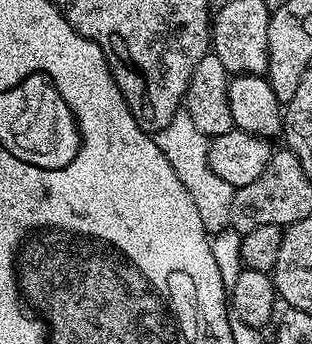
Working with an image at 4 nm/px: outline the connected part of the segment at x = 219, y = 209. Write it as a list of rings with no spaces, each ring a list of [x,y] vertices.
[[[183,108],[172,116],[168,123],[156,136],[160,152],[164,152],[164,160],[172,164],[172,172],[180,179],[180,184],[188,188],[188,196],[192,196],[192,204],[196,204],[196,213],[200,216],[200,224],[204,224],[207,234],[213,236],[231,229],[232,196],[236,187],[220,180],[216,172],[212,172],[212,164],[208,164],[208,148],[210,139],[192,121],[192,116]]]

